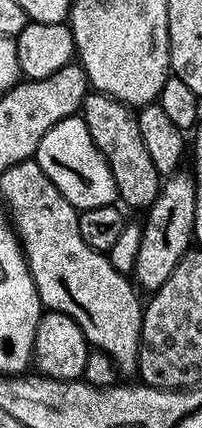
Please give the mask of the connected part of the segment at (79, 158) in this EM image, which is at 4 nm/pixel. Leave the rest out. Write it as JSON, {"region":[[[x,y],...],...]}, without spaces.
{"region":[[[79,115],[66,117],[46,130],[34,159],[40,163],[50,182],[54,182],[54,186],[58,186],[60,193],[78,210],[117,203],[110,166],[106,158],[102,158],[98,146],[94,146],[94,138],[90,138],[90,130],[86,130],[86,122]]]}

